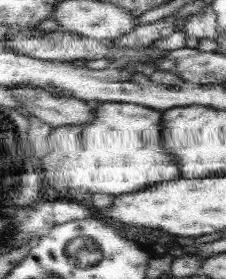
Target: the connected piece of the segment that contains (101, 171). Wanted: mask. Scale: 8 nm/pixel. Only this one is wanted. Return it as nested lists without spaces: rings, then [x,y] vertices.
[[[117,102],[91,104],[93,113],[89,122],[50,130],[49,153],[37,158],[45,184],[71,195],[73,192],[91,195],[103,192],[119,197],[182,177],[175,155],[167,153],[161,143],[162,112]]]

